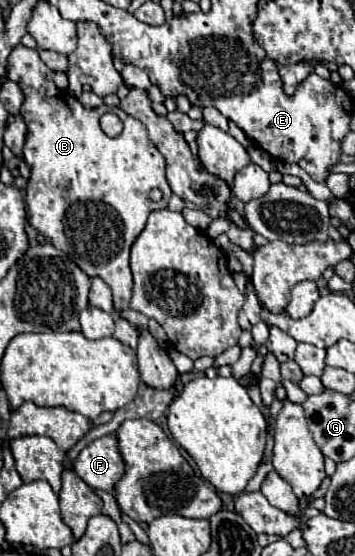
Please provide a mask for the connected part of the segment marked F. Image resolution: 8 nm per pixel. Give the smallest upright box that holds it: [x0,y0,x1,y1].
[73,435,125,491]

